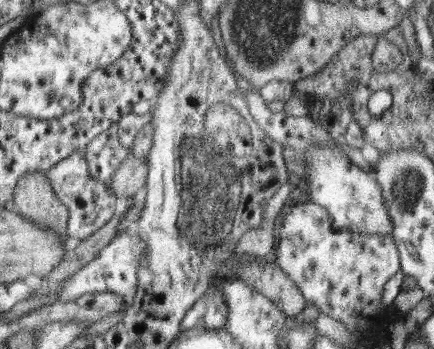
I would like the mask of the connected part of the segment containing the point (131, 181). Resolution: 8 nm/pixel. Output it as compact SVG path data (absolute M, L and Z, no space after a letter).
M130 155L117 168L108 188L117 198L131 198L139 189L146 187L147 176L147 161Z

